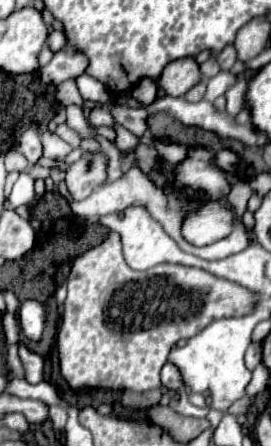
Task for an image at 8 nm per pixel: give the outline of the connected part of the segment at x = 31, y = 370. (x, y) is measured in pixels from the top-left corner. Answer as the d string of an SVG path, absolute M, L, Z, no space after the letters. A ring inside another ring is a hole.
M19 343L19 357L21 357L21 361L23 361L27 381L39 383L39 381L43 379L43 359L41 359L39 355L27 351L21 343Z

